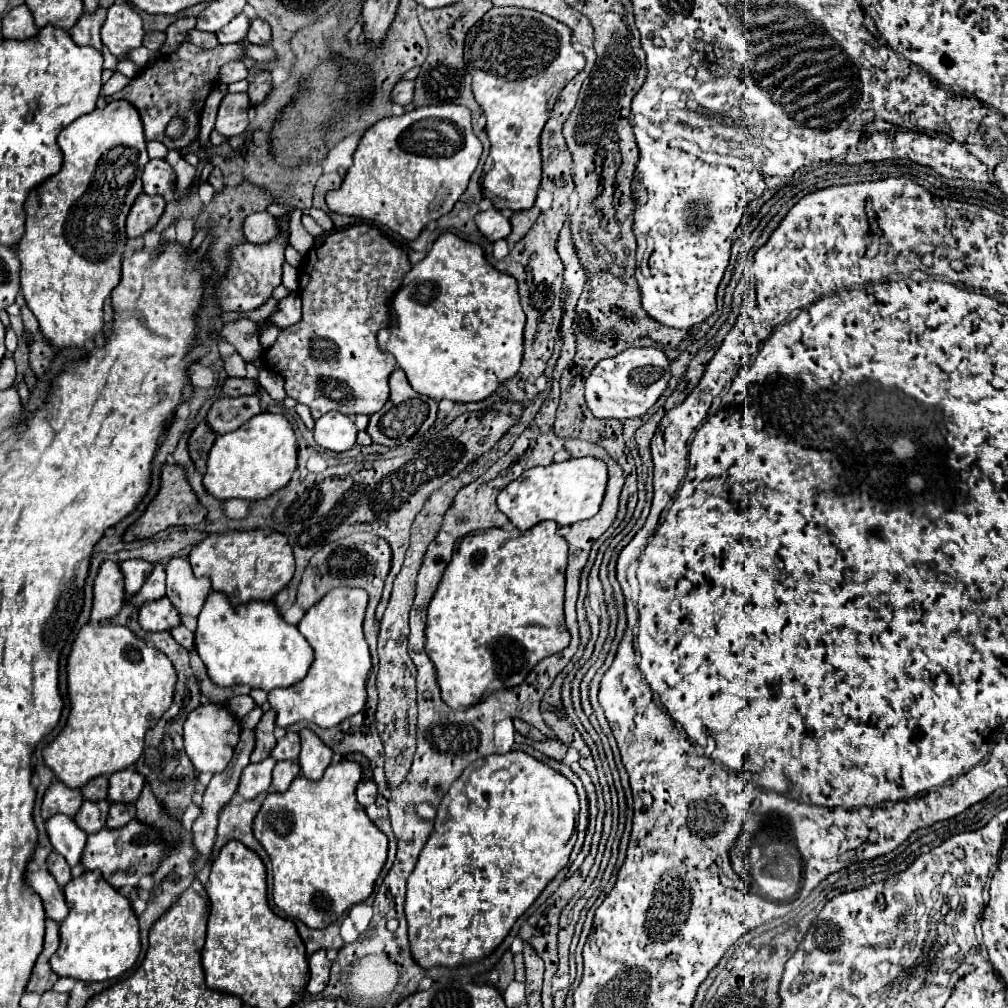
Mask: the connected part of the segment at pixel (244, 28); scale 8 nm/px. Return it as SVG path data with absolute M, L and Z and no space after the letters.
M240 13L224 29L220 29L216 35L218 35L220 43L238 43L238 41L246 39L248 29L250 29L250 17L246 13Z

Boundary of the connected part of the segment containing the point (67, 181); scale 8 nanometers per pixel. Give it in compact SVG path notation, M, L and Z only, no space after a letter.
M124 99L112 101L72 121L60 131L58 145L64 153L60 173L32 189L26 199L26 233L18 243L18 259L22 263L22 295L40 323L42 337L54 349L70 349L84 347L86 341L104 333L102 307L112 289L120 283L118 261L122 261L126 243L126 215L134 199L142 193L140 177L148 163L148 153L140 113Z

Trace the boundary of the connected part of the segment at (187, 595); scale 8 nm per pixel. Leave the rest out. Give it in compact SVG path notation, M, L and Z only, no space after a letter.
M172 557L166 565L166 597L180 615L196 617L212 591L208 577L194 577L188 559Z

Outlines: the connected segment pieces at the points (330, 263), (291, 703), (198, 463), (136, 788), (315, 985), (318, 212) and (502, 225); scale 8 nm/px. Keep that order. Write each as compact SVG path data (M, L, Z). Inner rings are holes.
M364 223L330 233L320 247L312 247L304 255L298 267L302 319L280 331L276 343L264 351L262 361L266 369L284 377L286 395L308 405L314 419L332 409L344 415L372 415L388 401L388 375L394 371L396 361L378 349L376 333L388 325L388 303L410 269L406 251L392 245L376 227Z
M336 587L304 613L296 627L308 639L314 651L314 661L302 681L292 687L272 689L268 693L268 703L276 711L276 727L284 729L298 721L310 721L328 729L364 709L366 679L372 667L362 631L366 603L368 593L364 589Z
M202 421L196 425L196 429L192 431L190 439L188 439L188 451L190 451L190 457L194 461L194 467L204 475L206 471L206 457L208 457L208 451L214 443L216 435L212 433L212 429Z
M132 767L116 771L108 777L108 801L114 803L134 803L144 787L144 777Z
M320 949L308 959L308 965L310 965L310 981L306 983L306 991L316 995L328 985L328 975L330 975L332 963L328 959L328 953L324 949Z
M312 207L308 213L312 215L312 219L314 219L314 221L324 229L324 231L332 231L334 223L332 223L332 219L328 217L328 213L324 213L322 209L314 209L314 207Z
M488 209L482 211L474 217L480 233L488 239L488 241L498 241L498 239L506 239L508 231L510 231L510 221L498 211L498 209Z

